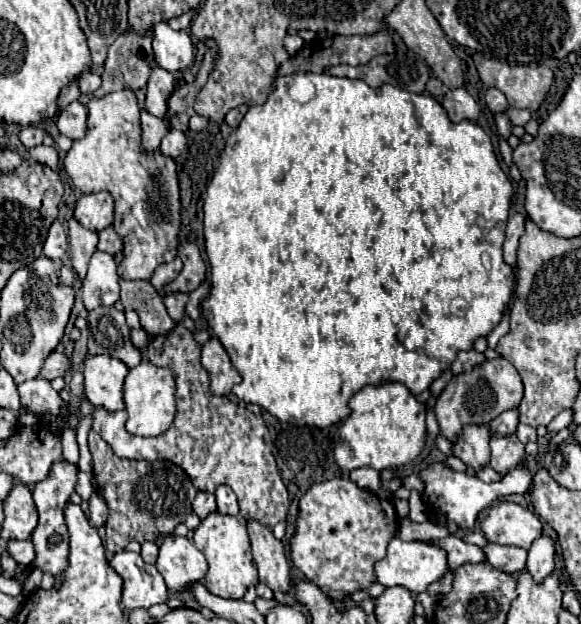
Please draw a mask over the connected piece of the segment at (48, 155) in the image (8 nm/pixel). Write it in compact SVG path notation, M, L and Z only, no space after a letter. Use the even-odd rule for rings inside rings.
M35 146L35 148L29 148L29 156L53 170L57 170L59 166L59 152L55 148L49 148L49 146Z

